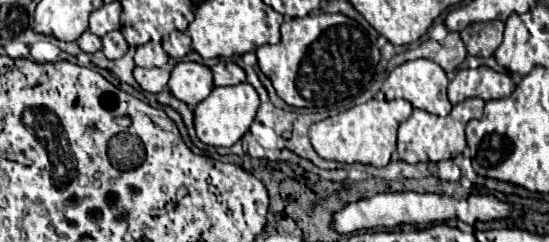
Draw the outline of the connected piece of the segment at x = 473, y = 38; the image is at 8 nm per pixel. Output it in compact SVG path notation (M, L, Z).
M500 20L470 24L460 32L468 54L482 58L488 58L496 52L496 48L502 42L502 34L504 34L504 22Z

